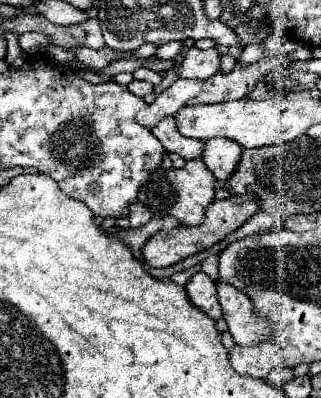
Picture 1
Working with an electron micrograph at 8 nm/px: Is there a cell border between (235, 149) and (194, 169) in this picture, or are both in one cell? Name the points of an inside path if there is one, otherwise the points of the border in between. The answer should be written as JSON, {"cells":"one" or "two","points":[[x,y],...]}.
{"cells":"two","points":[[202,159],[207,168],[215,175],[219,185]]}

